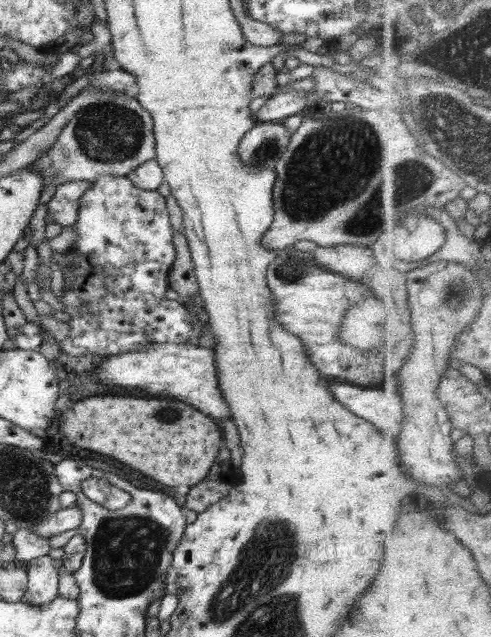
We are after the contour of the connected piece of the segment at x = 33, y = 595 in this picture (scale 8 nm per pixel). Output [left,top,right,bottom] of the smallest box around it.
[21,555,59,607]

